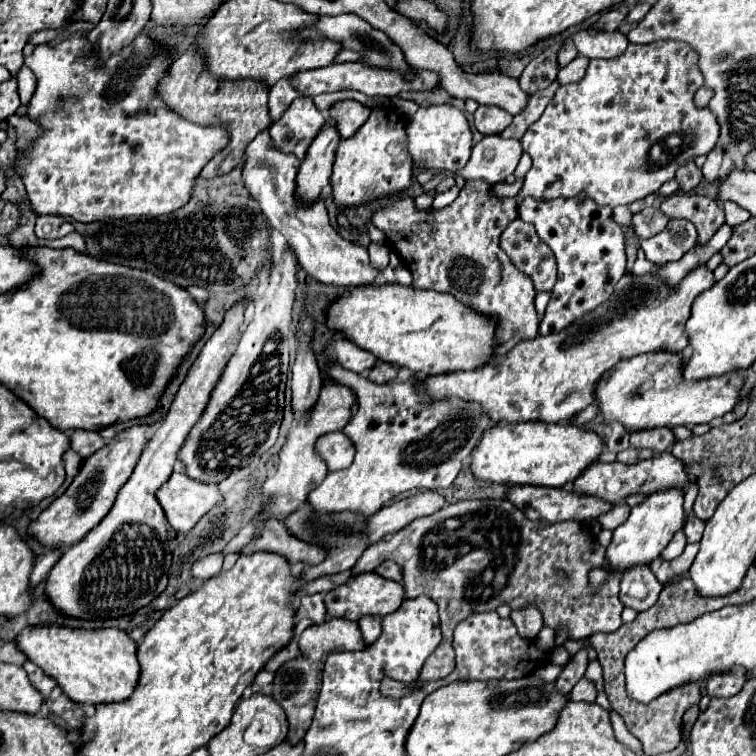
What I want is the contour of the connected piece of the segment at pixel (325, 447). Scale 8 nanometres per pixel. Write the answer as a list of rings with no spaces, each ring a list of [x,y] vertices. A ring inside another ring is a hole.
[[[332,432],[322,436],[316,442],[316,450],[326,460],[330,472],[348,468],[354,460],[354,444],[342,432]]]

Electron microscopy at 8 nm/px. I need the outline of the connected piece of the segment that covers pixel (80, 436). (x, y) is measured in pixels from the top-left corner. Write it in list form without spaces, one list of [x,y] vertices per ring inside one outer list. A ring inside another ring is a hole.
[[[74,430],[70,434],[70,446],[82,458],[88,458],[94,452],[98,452],[98,448],[106,446],[106,440],[98,432],[92,432],[92,430]]]

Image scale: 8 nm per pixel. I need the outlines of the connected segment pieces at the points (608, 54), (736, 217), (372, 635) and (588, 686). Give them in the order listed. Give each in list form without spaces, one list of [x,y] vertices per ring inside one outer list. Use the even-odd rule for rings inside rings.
[[[578,30],[572,34],[572,40],[578,52],[586,58],[614,58],[620,56],[630,44],[628,38],[618,30],[614,32],[600,30],[596,34],[590,34],[588,30]]]
[[[726,202],[724,204],[724,212],[726,212],[726,224],[728,226],[736,226],[736,224],[744,224],[752,214],[748,210],[742,210],[738,204],[734,202]]]
[[[364,616],[360,622],[358,622],[360,630],[362,630],[362,636],[366,640],[366,644],[372,644],[378,640],[380,632],[382,632],[382,618],[380,616]]]
[[[582,678],[572,690],[572,700],[576,700],[576,702],[590,702],[592,704],[596,700],[596,686],[594,686],[594,682],[590,682],[588,678]]]

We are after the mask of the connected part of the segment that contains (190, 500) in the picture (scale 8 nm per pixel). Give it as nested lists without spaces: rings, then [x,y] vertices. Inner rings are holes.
[[[174,472],[170,480],[156,490],[156,500],[164,508],[170,526],[186,534],[210,508],[214,508],[214,504],[220,502],[220,490],[214,484],[200,484],[184,472]]]

